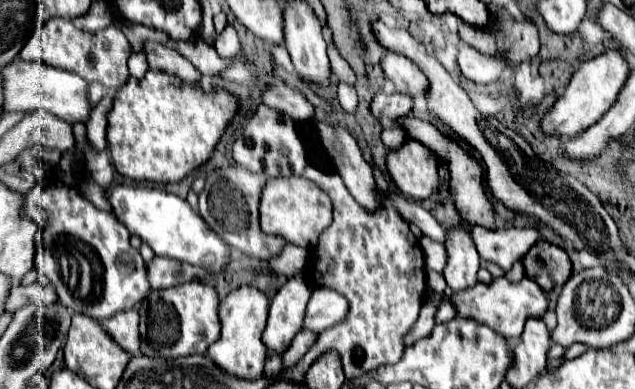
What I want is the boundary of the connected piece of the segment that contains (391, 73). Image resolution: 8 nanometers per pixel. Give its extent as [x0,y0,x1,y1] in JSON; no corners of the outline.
[381,51,427,99]

